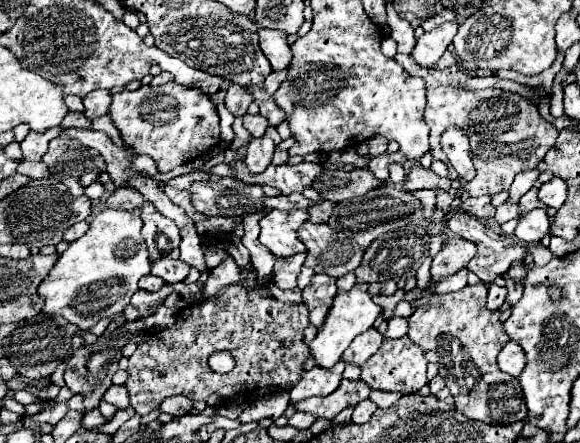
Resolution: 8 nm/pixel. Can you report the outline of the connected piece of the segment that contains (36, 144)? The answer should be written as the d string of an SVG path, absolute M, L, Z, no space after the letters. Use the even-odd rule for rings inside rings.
M61 127L47 129L45 133L29 131L29 135L21 141L21 151L23 151L23 161L41 161L43 153L47 151L47 143L59 135Z

